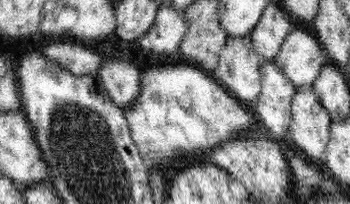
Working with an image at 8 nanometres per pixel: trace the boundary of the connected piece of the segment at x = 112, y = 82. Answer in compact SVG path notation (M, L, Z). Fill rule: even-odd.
M113 60L113 63L104 63L104 68L99 68L96 76L99 76L98 84L105 88L113 102L122 109L129 108L141 96L141 70L131 62Z

